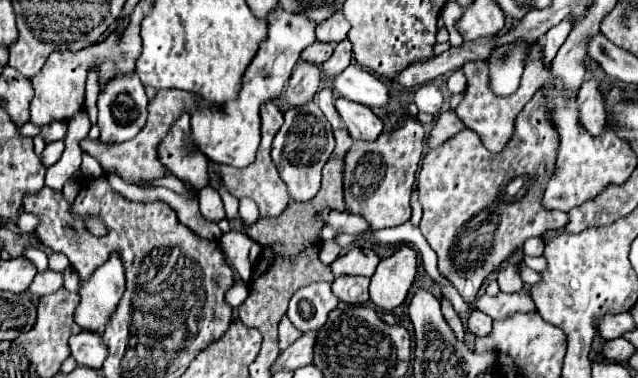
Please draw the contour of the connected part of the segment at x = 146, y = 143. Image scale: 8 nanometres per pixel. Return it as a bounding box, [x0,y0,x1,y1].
[81,91,197,185]

